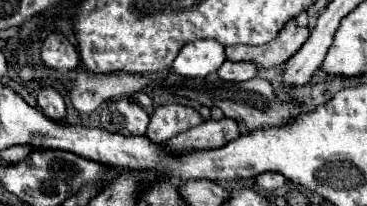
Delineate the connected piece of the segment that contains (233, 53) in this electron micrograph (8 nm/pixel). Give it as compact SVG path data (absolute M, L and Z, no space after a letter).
M290 19L278 33L278 37L266 45L260 47L246 47L246 45L234 45L226 47L226 59L228 61L250 61L256 67L268 69L286 63L308 39L310 31L308 27L300 27L294 19Z

